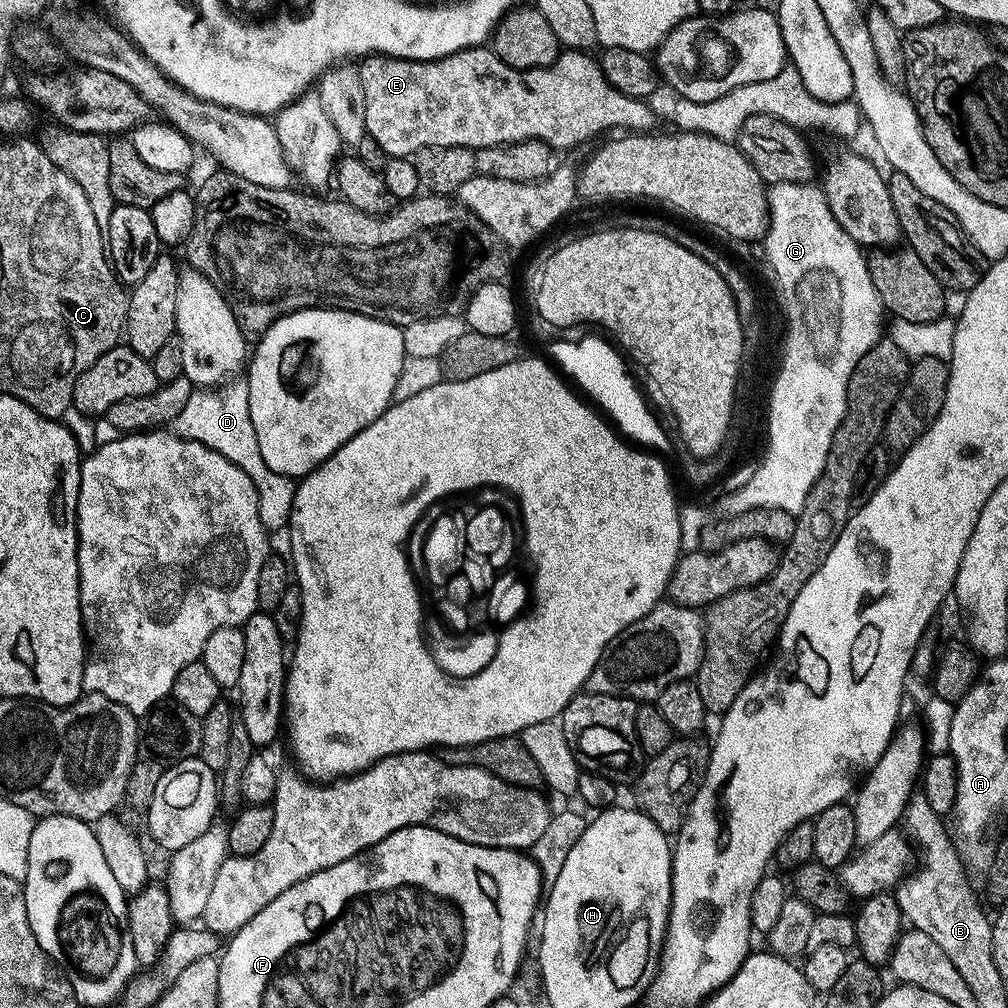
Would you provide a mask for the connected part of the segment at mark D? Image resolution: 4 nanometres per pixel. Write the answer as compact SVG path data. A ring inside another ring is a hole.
M233 378L219 385L215 390L192 391L186 406L182 406L182 410L176 415L174 432L184 440L204 444L210 450L222 454L230 463L237 464L252 479L258 494L260 523L265 529L283 529L287 525L288 516L292 513L294 484L289 477L270 470L270 466L262 462L262 454L258 450L258 442L250 422L247 379Z

